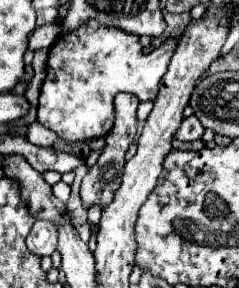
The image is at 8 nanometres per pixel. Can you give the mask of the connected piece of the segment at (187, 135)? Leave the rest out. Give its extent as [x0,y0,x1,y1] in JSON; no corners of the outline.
[175,116,203,142]

